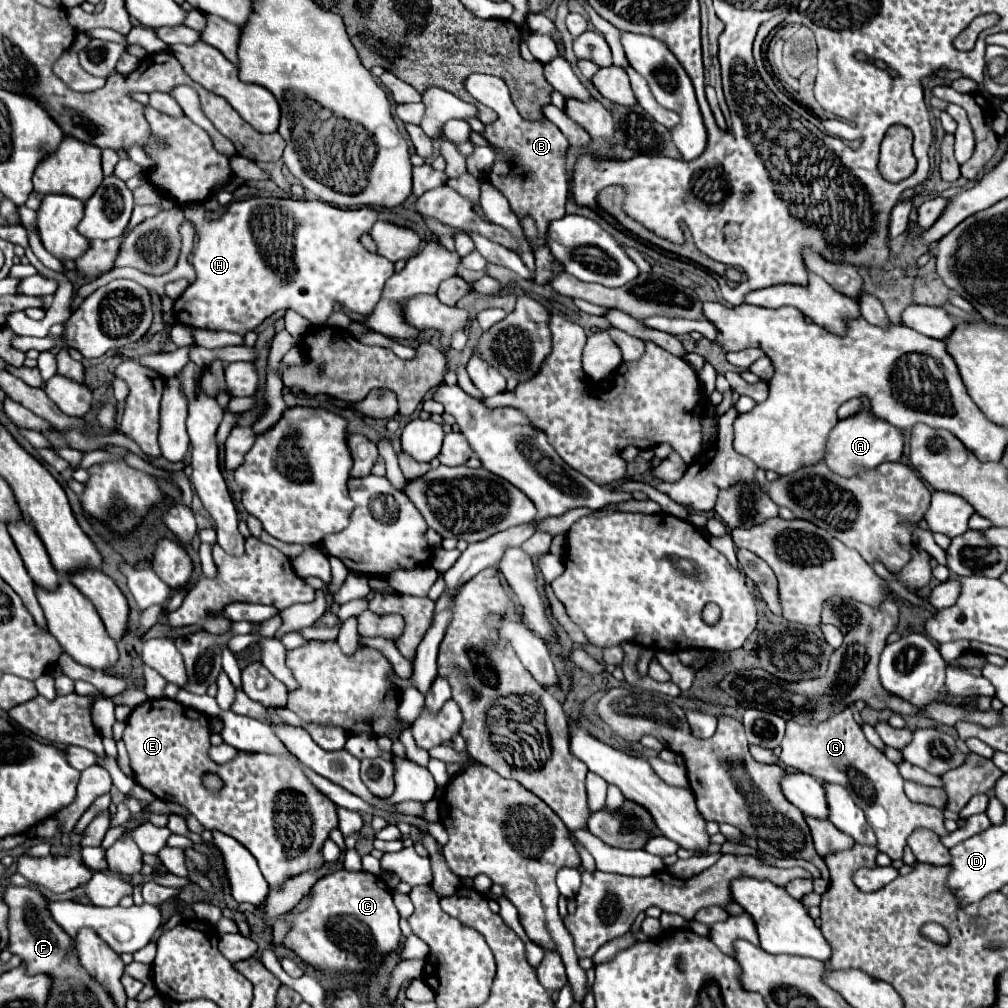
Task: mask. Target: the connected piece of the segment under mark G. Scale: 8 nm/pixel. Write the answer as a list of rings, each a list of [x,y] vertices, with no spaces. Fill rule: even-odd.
[[[848,707],[846,711],[840,711],[838,715],[832,715],[816,725],[800,725],[794,719],[786,721],[786,735],[780,747],[780,761],[786,767],[828,783],[838,783],[850,791],[854,803],[858,803],[858,807],[866,813],[866,819],[876,833],[878,851],[886,853],[890,859],[902,859],[906,839],[918,827],[926,827],[940,837],[948,835],[942,825],[942,809],[926,803],[914,803],[906,797],[904,779],[898,767],[864,737]]]

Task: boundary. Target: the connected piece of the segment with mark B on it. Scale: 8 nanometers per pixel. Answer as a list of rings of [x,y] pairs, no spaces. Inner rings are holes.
[[[474,73],[466,79],[464,87],[478,103],[484,103],[486,107],[498,113],[498,119],[486,127],[484,137],[492,145],[502,149],[502,155],[496,155],[496,163],[486,175],[486,179],[494,183],[506,195],[512,211],[518,217],[522,215],[534,217],[538,225],[538,233],[540,233],[538,243],[544,245],[544,235],[546,235],[550,221],[560,219],[566,213],[564,211],[566,193],[568,193],[568,183],[564,175],[564,153],[568,149],[566,137],[548,119],[544,121],[522,119],[510,99],[506,83],[500,77]]]

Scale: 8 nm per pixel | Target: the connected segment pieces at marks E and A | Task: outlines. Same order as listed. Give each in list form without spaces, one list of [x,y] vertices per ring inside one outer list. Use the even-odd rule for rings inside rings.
[[[148,699],[146,703],[138,705],[132,711],[122,739],[126,741],[130,767],[134,771],[136,783],[140,783],[144,789],[154,793],[158,799],[184,805],[206,829],[220,831],[220,833],[230,835],[236,841],[240,841],[256,857],[260,871],[262,871],[264,879],[268,881],[270,889],[276,889],[276,891],[282,889],[282,885],[290,877],[300,875],[304,871],[318,871],[324,863],[322,843],[326,841],[328,833],[332,831],[332,827],[336,827],[336,821],[338,821],[334,803],[328,797],[324,797],[304,777],[304,773],[294,763],[282,759],[282,757],[266,755],[266,753],[240,753],[240,757],[236,757],[224,765],[210,761],[208,759],[210,745],[204,743],[204,735],[200,735],[200,737],[196,735],[196,731],[204,729],[204,725],[192,727],[192,723],[198,723],[196,713],[200,713],[200,711],[184,707],[172,699]],[[206,771],[218,773],[224,779],[226,787],[222,789],[220,795],[212,795],[200,785],[200,777]]]
[[[862,405],[858,413],[854,413],[852,417],[842,419],[832,431],[830,431],[830,439],[828,439],[828,451],[824,461],[828,463],[828,467],[832,471],[836,471],[842,477],[850,477],[854,475],[856,469],[860,467],[878,467],[880,463],[886,461],[898,461],[904,449],[904,435],[902,429],[886,423],[884,419],[878,419],[870,407]]]

